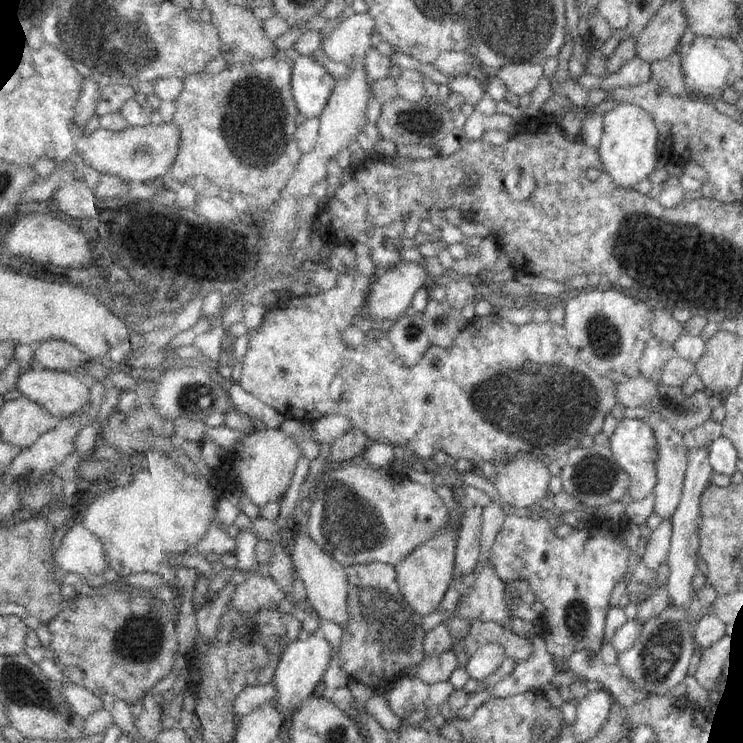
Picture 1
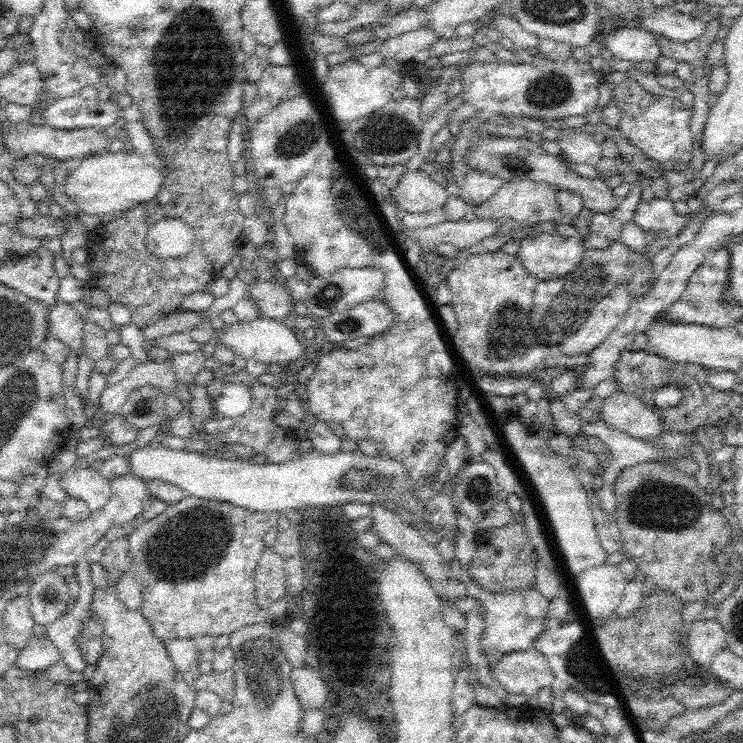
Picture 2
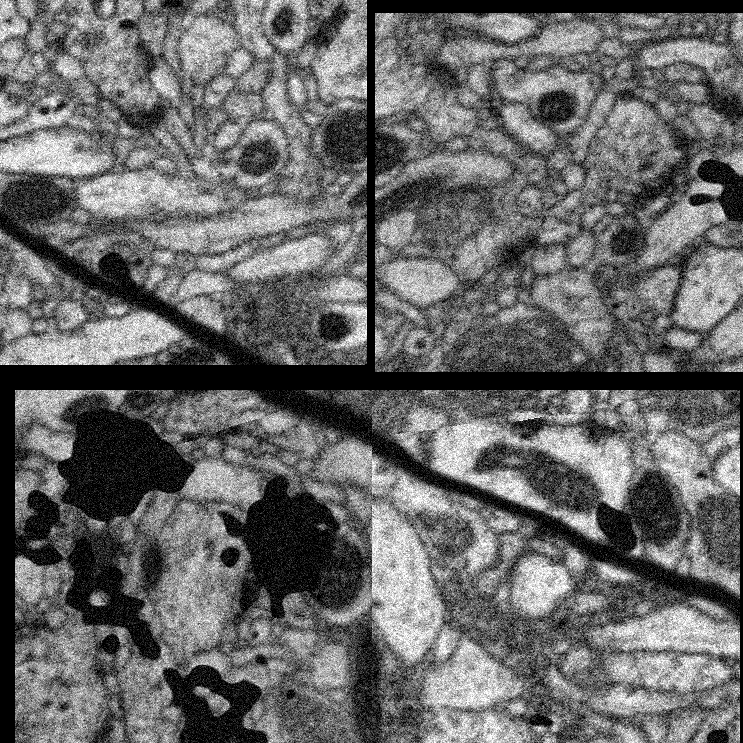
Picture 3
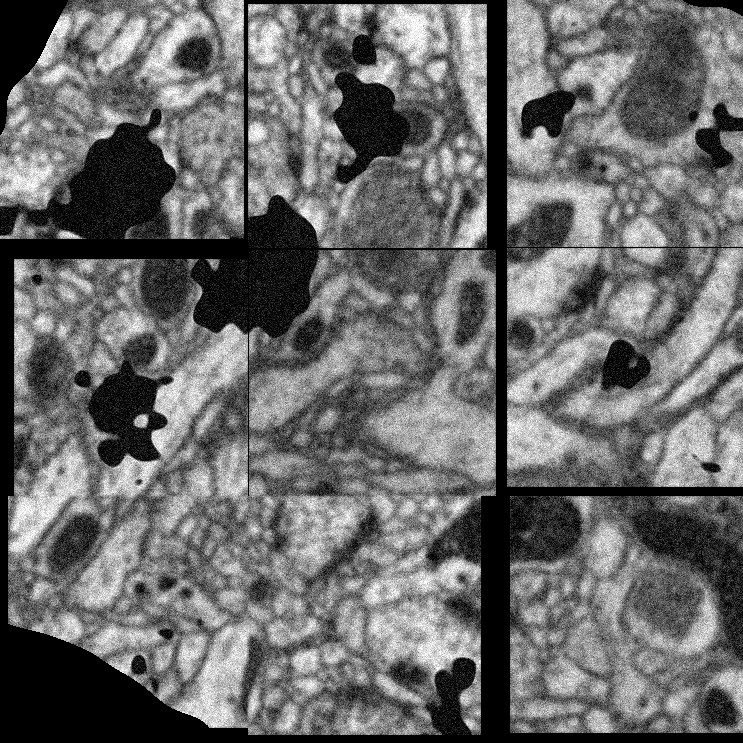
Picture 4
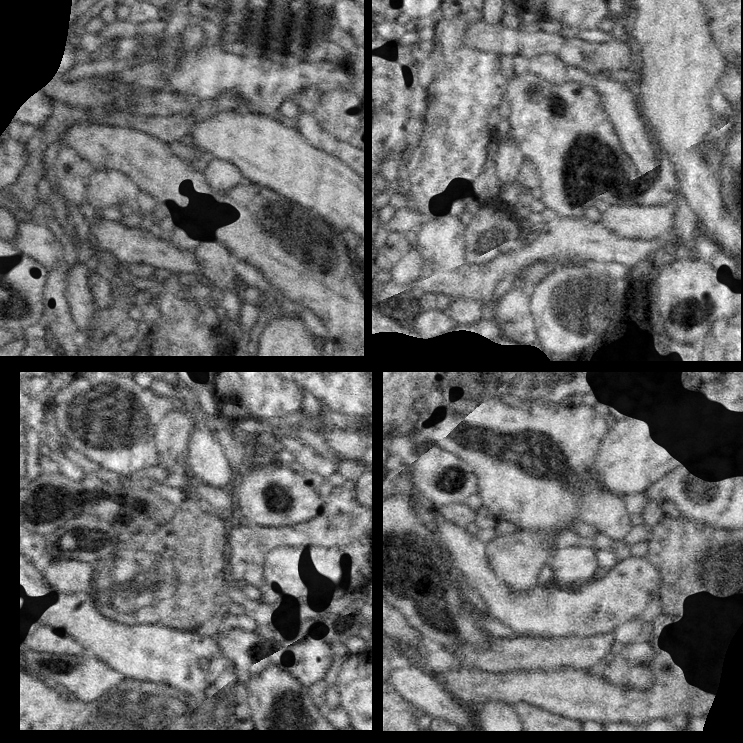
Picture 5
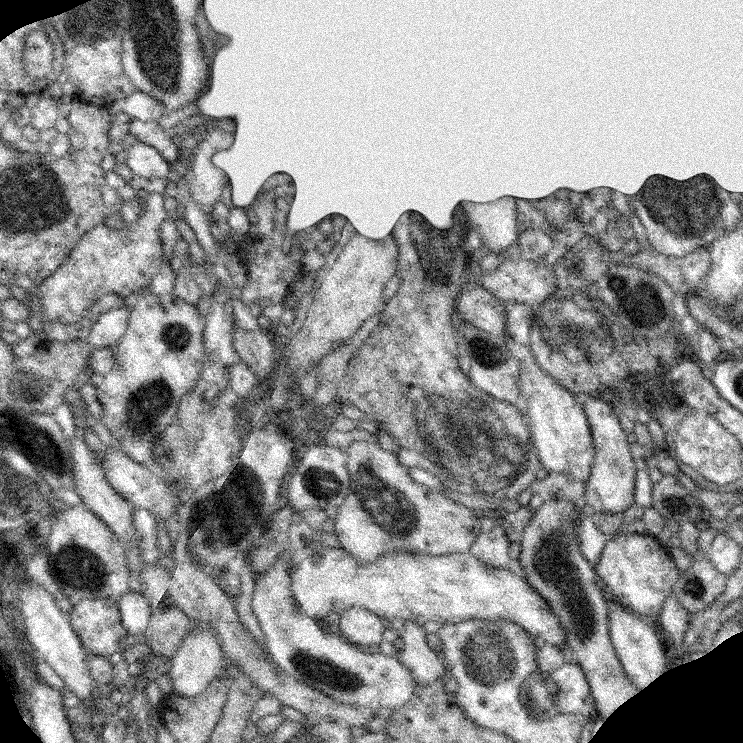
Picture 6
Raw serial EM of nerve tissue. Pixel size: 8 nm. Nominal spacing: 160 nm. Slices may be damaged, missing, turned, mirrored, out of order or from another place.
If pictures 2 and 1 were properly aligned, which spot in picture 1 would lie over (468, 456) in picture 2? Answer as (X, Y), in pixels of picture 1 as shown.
(254, 403)

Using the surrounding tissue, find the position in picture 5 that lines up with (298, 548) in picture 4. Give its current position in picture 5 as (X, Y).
(156, 344)

